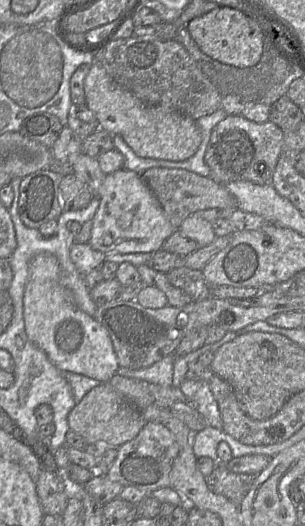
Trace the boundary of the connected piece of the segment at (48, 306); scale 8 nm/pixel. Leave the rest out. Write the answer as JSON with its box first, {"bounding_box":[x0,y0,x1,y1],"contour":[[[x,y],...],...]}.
{"bounding_box":[23,252,120,383],"contour":[[[41,252],[30,261],[23,304],[28,339],[43,350],[59,370],[81,374],[101,383],[117,374],[120,366],[107,329],[76,306],[70,292],[61,284],[60,266],[54,255]]]}

